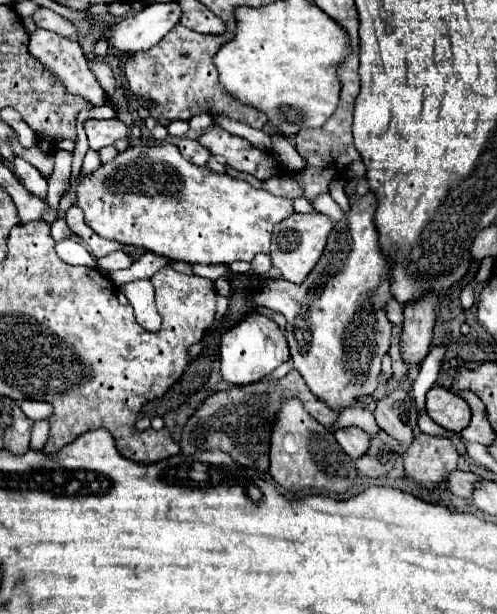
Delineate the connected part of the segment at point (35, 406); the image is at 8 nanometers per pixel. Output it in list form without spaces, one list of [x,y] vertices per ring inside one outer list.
[[[24,399],[20,401],[22,411],[30,417],[30,419],[48,419],[52,415],[52,405],[48,405],[48,401],[34,401],[34,399]]]

